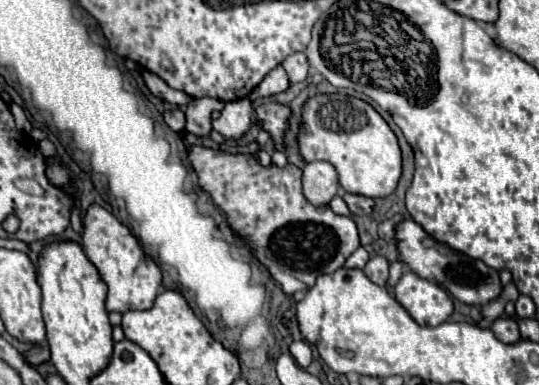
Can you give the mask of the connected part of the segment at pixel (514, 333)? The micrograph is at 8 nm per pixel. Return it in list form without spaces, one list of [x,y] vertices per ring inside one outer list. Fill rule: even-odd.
[[[504,315],[504,319],[496,319],[492,323],[492,331],[496,333],[496,337],[504,343],[514,343],[520,339],[520,331],[518,331],[518,323],[510,317]]]

